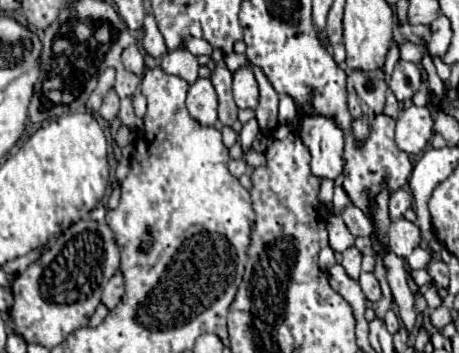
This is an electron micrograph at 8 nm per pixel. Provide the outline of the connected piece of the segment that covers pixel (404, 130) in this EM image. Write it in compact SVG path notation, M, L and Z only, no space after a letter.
M409 107L401 111L395 127L395 143L401 151L409 155L419 155L425 151L433 137L433 119L427 107Z

